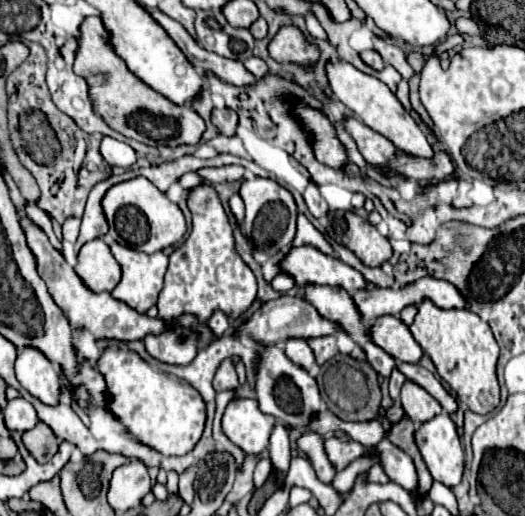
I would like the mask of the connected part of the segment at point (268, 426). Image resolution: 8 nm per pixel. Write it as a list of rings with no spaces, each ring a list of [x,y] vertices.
[[[254,399],[230,401],[224,417],[224,435],[238,445],[244,455],[260,455],[268,447],[268,437],[274,427],[274,417],[264,415]]]

